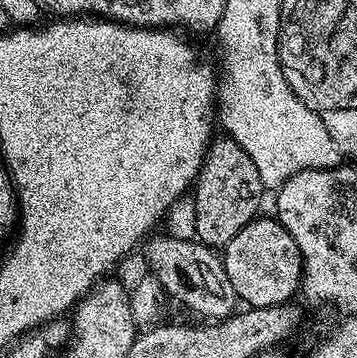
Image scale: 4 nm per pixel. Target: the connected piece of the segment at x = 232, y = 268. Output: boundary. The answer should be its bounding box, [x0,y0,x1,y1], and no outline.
[222,217,302,307]

